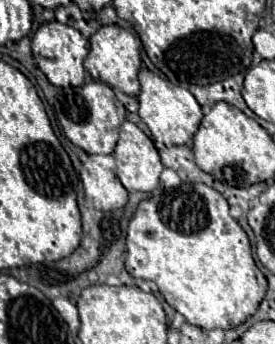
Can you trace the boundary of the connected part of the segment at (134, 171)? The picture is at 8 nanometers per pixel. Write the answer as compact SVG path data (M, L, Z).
M130 121L120 125L114 159L118 179L128 191L152 191L158 185L162 159L150 137Z

